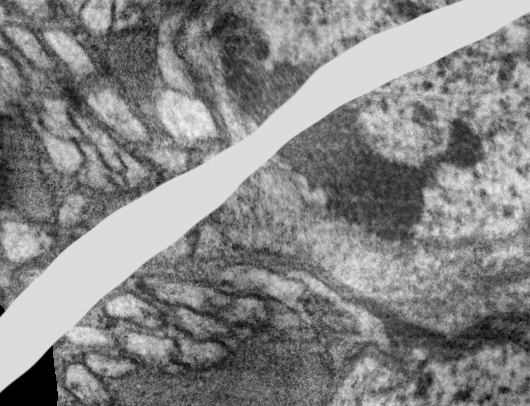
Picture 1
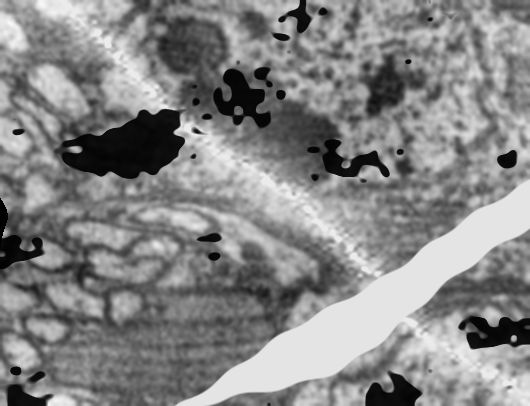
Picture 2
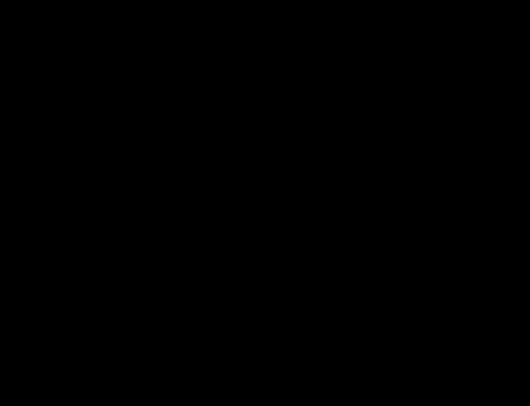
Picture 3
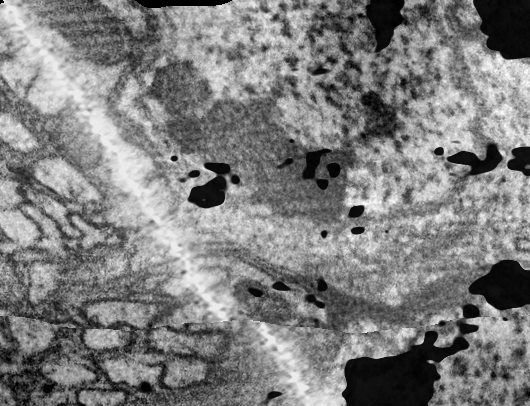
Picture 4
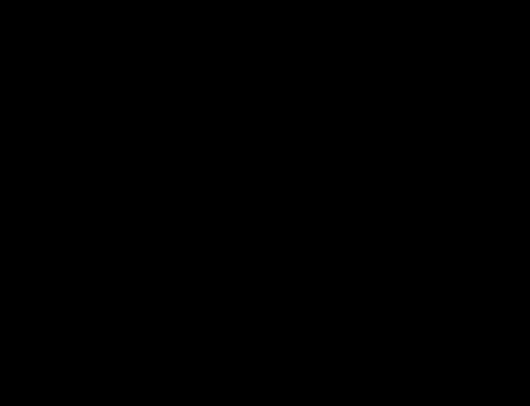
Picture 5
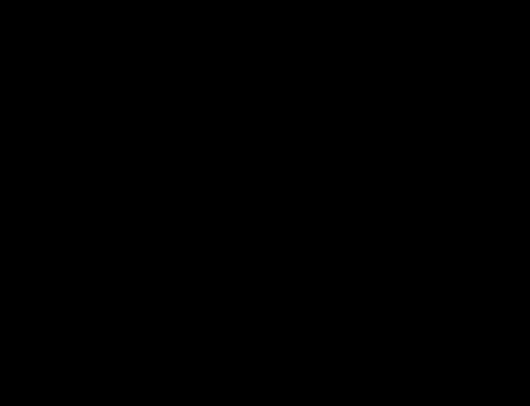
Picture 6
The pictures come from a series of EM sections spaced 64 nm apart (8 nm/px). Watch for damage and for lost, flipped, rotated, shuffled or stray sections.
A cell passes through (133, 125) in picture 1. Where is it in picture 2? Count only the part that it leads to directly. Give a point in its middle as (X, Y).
(50, 81)

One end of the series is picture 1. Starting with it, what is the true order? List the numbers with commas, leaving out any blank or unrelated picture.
1, 4, 2

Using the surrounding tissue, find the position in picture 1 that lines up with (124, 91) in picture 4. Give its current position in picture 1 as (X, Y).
(183, 32)

